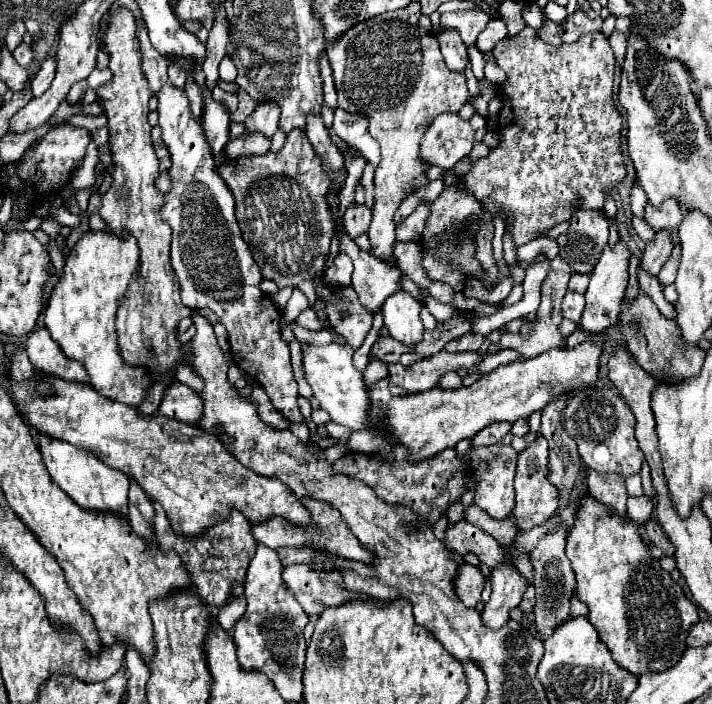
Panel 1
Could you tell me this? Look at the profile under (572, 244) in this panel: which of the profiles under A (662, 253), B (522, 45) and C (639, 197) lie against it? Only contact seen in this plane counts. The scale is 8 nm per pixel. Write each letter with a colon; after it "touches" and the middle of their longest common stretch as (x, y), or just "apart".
A: apart
B: touches (584, 208)
C: apart

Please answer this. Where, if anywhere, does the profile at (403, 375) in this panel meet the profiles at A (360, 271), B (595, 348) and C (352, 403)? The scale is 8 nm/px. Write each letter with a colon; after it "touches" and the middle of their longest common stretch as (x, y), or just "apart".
A: apart
B: touches (422, 391)
C: apart

